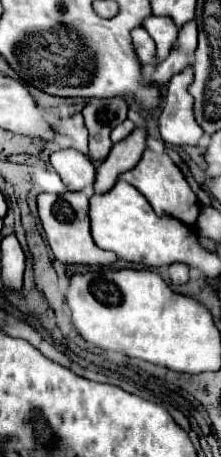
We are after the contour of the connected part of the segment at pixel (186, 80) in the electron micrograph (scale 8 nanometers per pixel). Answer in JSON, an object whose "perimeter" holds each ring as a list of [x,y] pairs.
{"perimeter":[[[192,66],[176,74],[166,88],[166,96],[160,110],[160,136],[172,146],[196,146],[202,138],[202,128],[198,126],[192,112],[192,98],[188,86],[194,78]]]}

